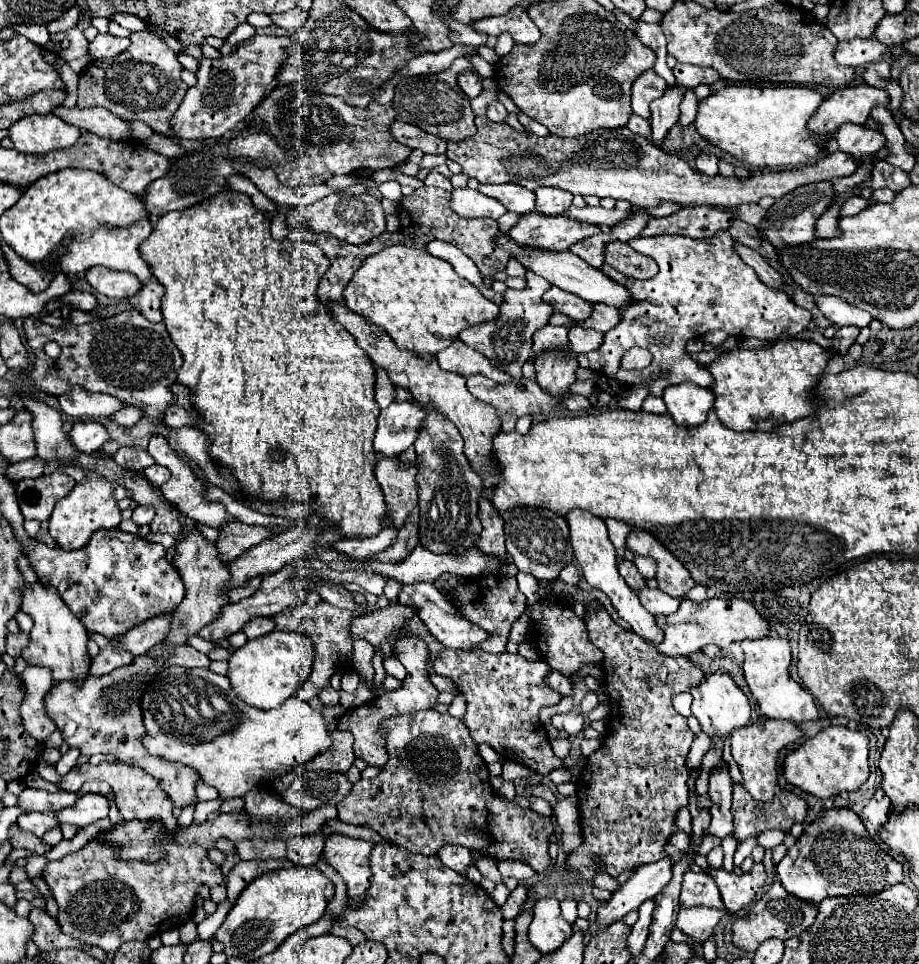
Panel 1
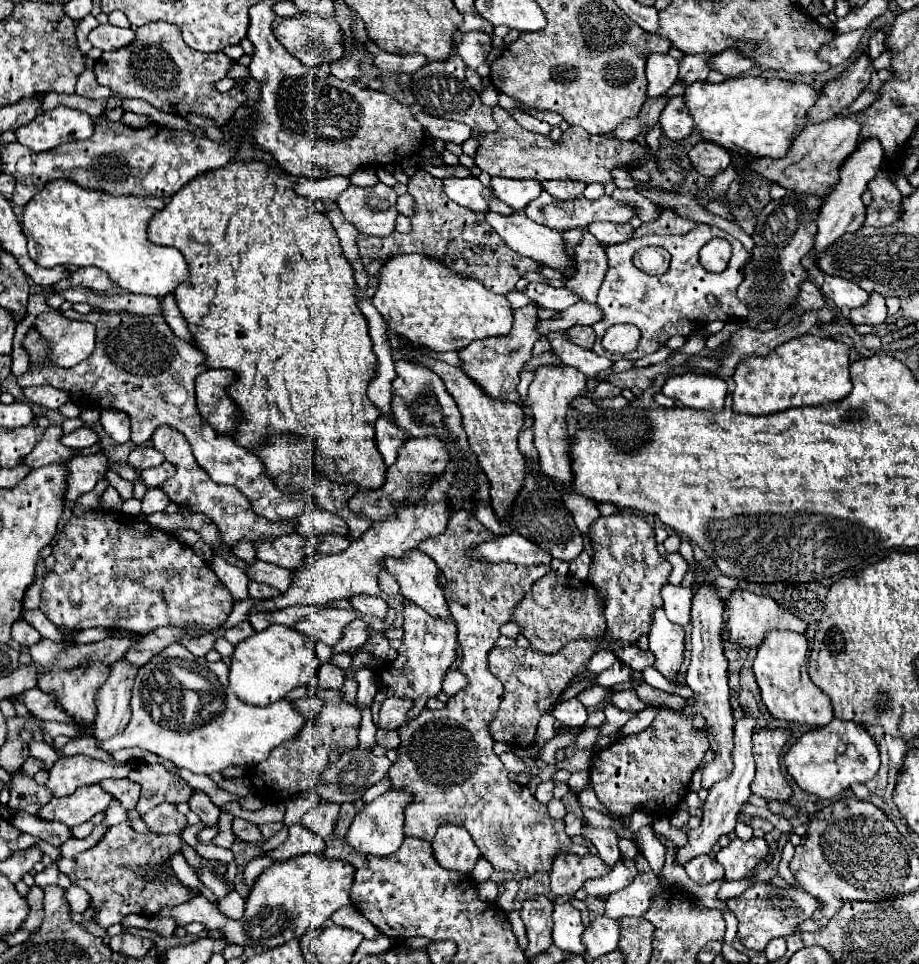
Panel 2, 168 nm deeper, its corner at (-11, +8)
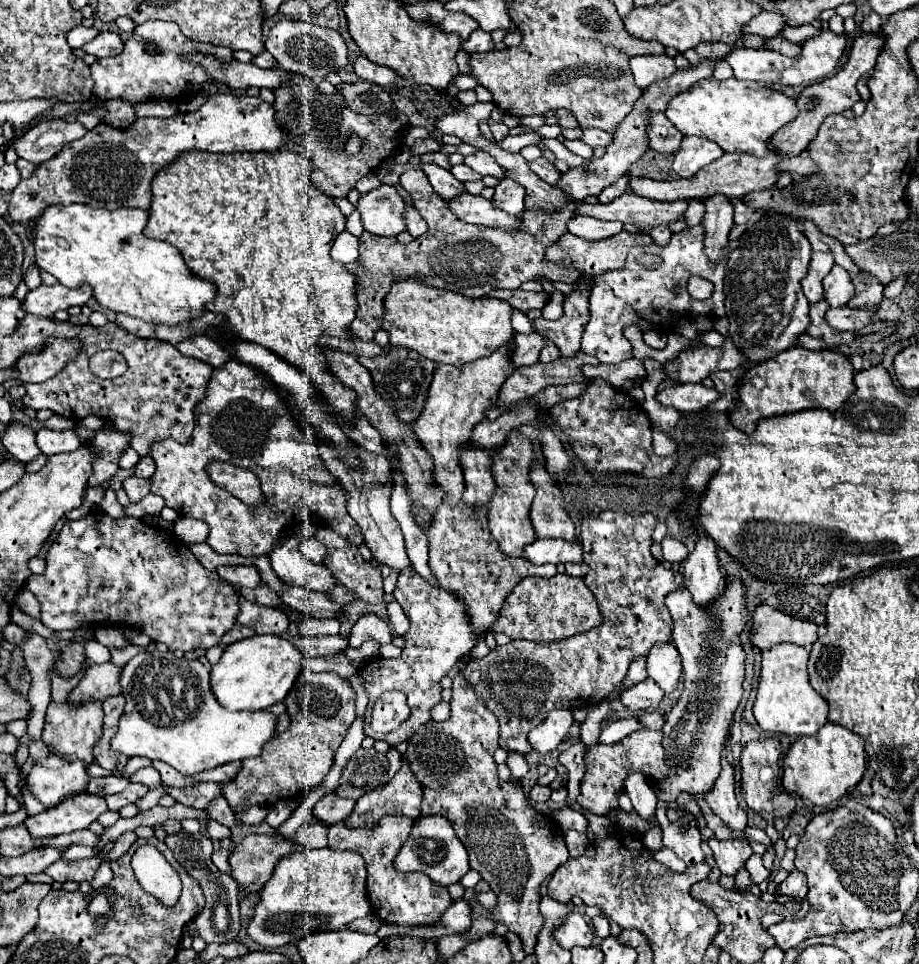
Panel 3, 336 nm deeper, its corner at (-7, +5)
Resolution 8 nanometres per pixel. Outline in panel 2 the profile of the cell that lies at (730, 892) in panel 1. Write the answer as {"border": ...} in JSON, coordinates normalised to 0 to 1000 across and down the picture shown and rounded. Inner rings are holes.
{"border":[[[818,868],[816,872],[799,870],[792,879],[786,879],[779,893],[788,899],[792,914],[805,914],[816,910],[825,895],[836,891],[838,879],[830,868]]]}

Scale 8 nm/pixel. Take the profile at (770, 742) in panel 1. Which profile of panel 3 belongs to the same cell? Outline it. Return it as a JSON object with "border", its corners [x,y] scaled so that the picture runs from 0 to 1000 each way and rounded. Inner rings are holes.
{"border":[[[842,766],[814,770],[805,784],[805,799],[807,799],[805,813],[810,820],[810,830],[814,838],[827,844],[834,853],[842,853],[847,849],[851,851],[860,849],[866,836],[864,828],[847,815],[847,786],[849,786],[849,770]]]}

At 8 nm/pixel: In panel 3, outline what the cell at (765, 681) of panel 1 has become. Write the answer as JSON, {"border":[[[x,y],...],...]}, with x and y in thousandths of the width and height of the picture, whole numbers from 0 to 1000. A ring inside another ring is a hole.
{"border":[[[847,668],[829,676],[829,697],[820,728],[820,743],[829,757],[871,766],[886,763],[901,749],[901,728],[881,712],[877,687],[879,674],[864,668]]]}

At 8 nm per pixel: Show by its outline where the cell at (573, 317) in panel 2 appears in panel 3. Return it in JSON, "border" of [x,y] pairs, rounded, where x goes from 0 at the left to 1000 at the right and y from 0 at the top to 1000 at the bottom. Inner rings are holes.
{"border":[[[579,344],[577,349],[561,346],[559,349],[559,359],[555,359],[553,371],[559,378],[559,382],[583,378],[585,376],[585,367],[588,367],[592,357],[594,357],[594,351],[588,349],[585,344]]]}

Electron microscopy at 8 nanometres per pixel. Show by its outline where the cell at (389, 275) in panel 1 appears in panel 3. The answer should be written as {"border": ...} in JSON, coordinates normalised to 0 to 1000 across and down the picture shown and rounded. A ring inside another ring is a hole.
{"border":[[[435,290],[420,307],[420,330],[418,330],[418,342],[423,345],[424,357],[437,357],[446,363],[453,363],[461,371],[474,376],[474,378],[494,378],[503,380],[509,376],[516,376],[520,371],[533,369],[544,359],[551,359],[559,351],[559,342],[555,336],[557,330],[557,317],[553,317],[548,311],[540,309],[503,309],[498,305],[490,305],[485,301],[472,301],[468,297],[459,297],[450,290]]]}

